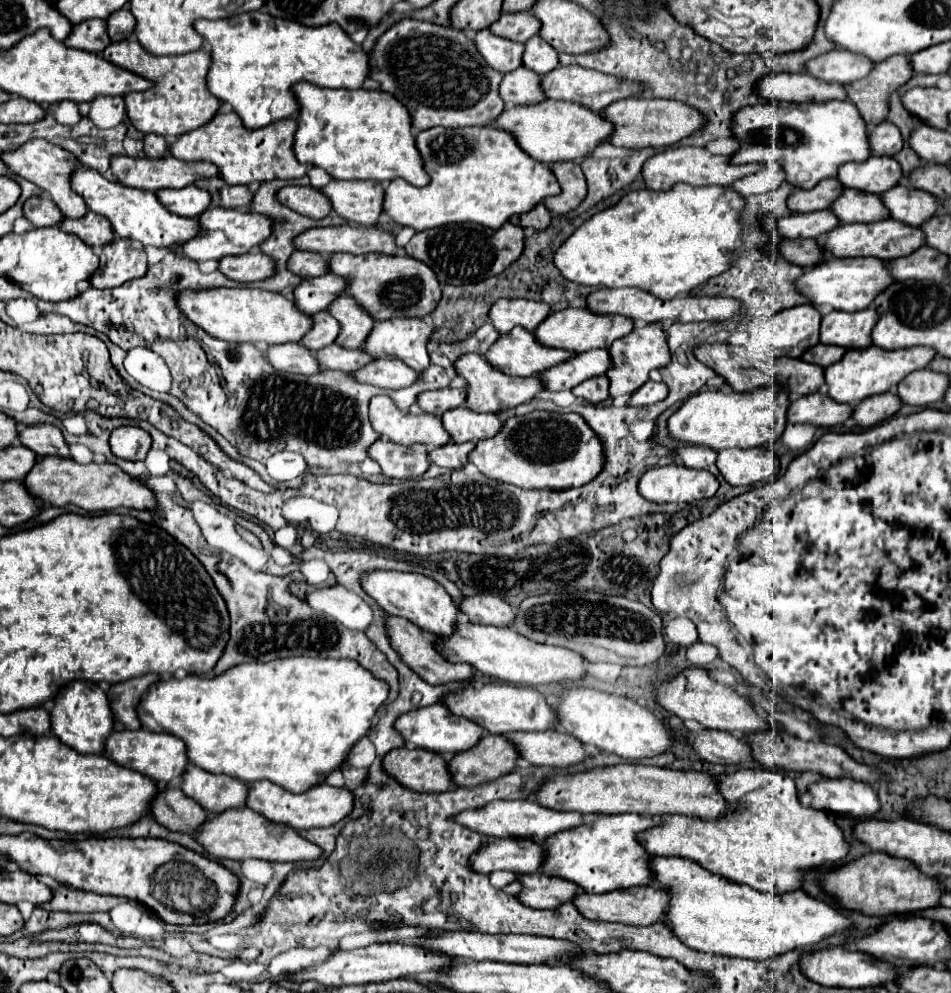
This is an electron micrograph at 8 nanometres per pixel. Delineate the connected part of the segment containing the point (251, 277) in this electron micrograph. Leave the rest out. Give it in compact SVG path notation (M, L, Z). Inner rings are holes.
M250 250L248 254L238 256L224 256L218 262L218 270L236 282L256 282L272 276L274 262L270 256L262 254L260 250Z

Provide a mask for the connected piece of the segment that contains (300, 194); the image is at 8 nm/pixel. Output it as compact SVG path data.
M284 186L278 190L276 198L290 210L316 220L328 216L332 210L328 198L322 196L322 192L318 192L312 186Z

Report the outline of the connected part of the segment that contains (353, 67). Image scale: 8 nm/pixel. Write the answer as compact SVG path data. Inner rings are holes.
M264 10L244 12L238 16L230 16L226 20L196 20L194 30L210 44L212 64L206 74L206 86L210 94L214 94L220 102L228 102L234 112L240 116L242 124L250 130L268 126L276 120L290 118L298 112L298 104L290 92L296 82L312 82L316 86L330 88L360 88L368 74L368 54L362 46L354 44L346 32L338 24L326 24L320 28L308 28L304 24L296 24L292 20L274 18Z

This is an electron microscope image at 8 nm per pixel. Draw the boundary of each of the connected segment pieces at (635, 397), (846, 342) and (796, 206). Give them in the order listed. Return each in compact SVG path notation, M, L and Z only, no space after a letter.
M644 382L634 394L628 396L626 406L650 406L654 402L664 400L664 396L668 394L668 388L664 382Z
M872 306L858 312L830 312L822 318L820 342L842 348L870 346L870 328L876 324Z
M824 178L814 188L810 188L810 190L794 188L792 194L788 196L786 204L788 204L788 208L792 212L812 212L812 210L816 212L816 210L824 210L842 192L842 188L844 186L836 178Z

